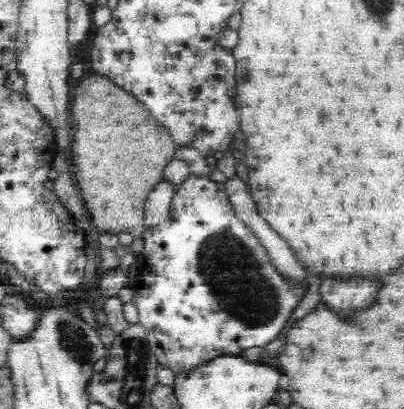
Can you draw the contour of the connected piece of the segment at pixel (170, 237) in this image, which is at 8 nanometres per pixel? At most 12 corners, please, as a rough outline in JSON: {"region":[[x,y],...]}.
{"region":[[167,163],[131,302],[176,372],[274,341],[307,294],[225,184]]}

